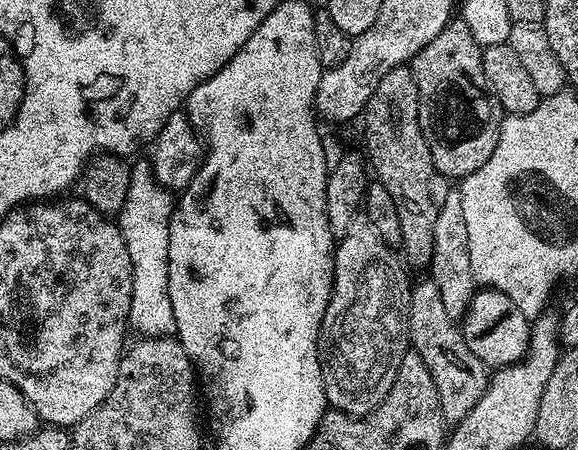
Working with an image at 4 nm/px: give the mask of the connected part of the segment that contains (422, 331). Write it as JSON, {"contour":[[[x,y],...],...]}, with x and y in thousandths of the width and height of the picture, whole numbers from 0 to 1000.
{"contour":[[[746,618],[713,631],[713,660],[706,673],[706,760],[711,780],[721,782],[730,804],[737,804],[751,840],[770,936],[782,947],[794,942],[820,902],[827,902],[827,884],[834,884],[844,862],[848,820],[820,789],[813,769],[806,769],[798,722],[772,698],[765,653],[758,653],[758,636]]]}

